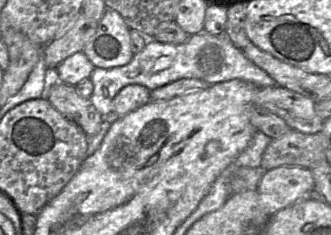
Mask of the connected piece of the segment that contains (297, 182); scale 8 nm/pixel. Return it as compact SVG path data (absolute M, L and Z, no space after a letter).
M280 166L265 171L256 190L261 209L270 217L307 197L314 189L311 169Z

